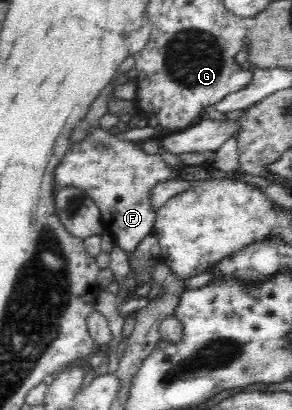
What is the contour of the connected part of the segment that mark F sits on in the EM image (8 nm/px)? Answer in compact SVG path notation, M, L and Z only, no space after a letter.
M93 128L90 135L85 136L78 144L71 143L68 152L58 163L54 175L54 191L59 191L61 187L72 185L86 191L101 212L101 222L107 229L115 245L126 253L133 251L139 241L153 231L156 222L156 211L151 206L150 193L158 183L179 179L179 169L167 165L159 154L149 155L139 148L138 143L134 143L120 136L112 136L109 131L101 128Z

